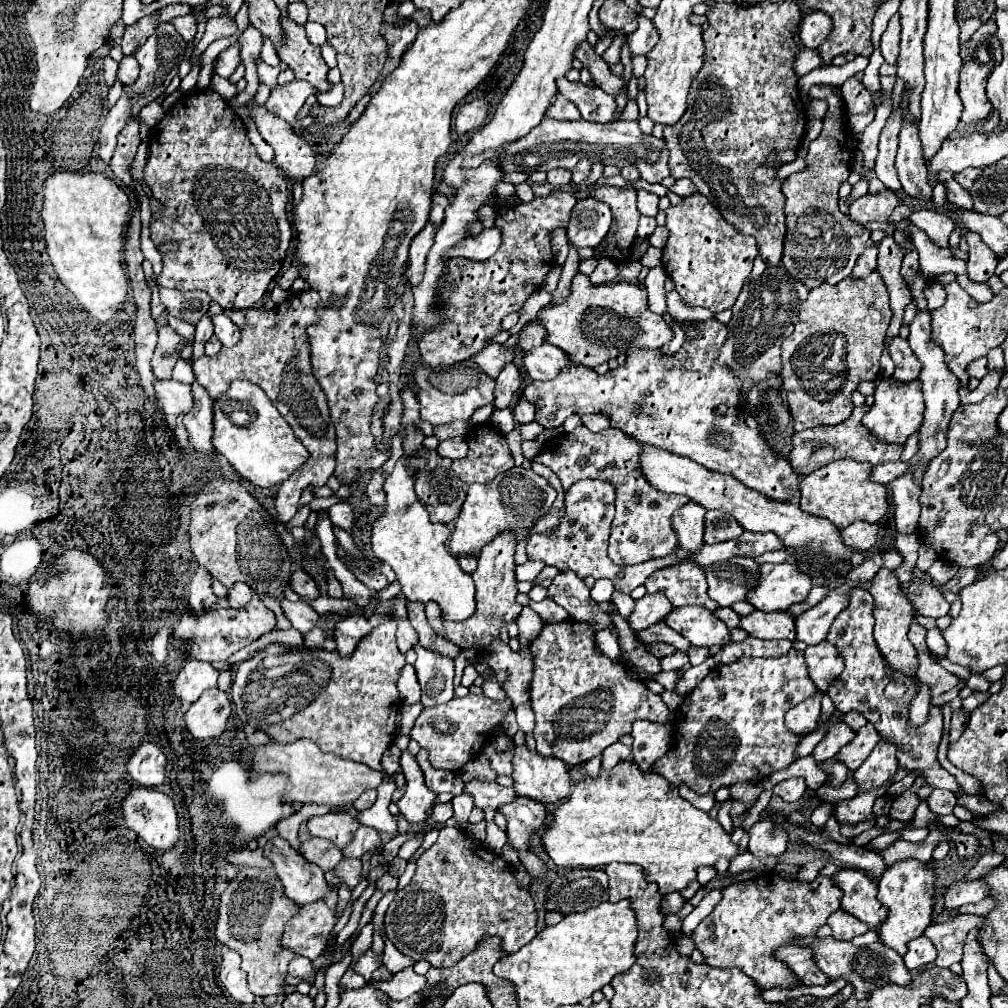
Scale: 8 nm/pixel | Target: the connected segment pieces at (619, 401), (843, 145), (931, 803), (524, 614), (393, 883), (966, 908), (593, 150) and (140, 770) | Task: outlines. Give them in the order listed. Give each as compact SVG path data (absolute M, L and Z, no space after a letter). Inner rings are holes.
M702 320L692 322L698 336L694 340L684 340L682 348L676 354L664 354L662 350L650 350L626 342L628 360L624 366L610 370L606 374L596 374L590 368L582 366L566 366L554 380L546 382L530 382L522 390L522 398L536 406L536 422L544 428L558 428L572 414L604 414L610 418L610 426L622 430L626 436L636 438L638 442L652 444L656 448L664 448L668 452L688 456L694 462L722 474L730 474L740 480L744 486L758 490L776 500L792 500L788 490L798 490L798 476L792 472L788 460L776 458L774 452L768 452L764 438L760 432L746 426L746 422L738 416L740 392L736 388L736 378L728 368L720 368L718 364L718 346L724 344L728 330L718 320Z
M812 86L808 92L812 98L824 98L828 102L828 112L824 118L824 128L816 140L810 142L806 156L808 168L800 174L792 174L784 180L786 196L786 244L782 264L790 276L800 280L806 288L816 288L820 284L838 284L852 274L858 256L864 252L870 234L842 214L838 208L838 188L850 174L850 162L854 158L854 138L842 124L844 104L842 96L832 86Z
M934 790L928 798L928 808L936 814L936 816L946 816L952 814L954 806L956 806L956 796L952 796L952 792L944 792L944 790Z
M524 606L520 616L516 618L516 624L520 628L520 634L518 634L518 640L520 640L520 646L522 648L528 648L530 642L540 634L544 622L541 621L540 616L530 608L530 606Z
M384 874L382 878L376 880L376 890L382 890L382 894L394 892L394 890L398 890L398 880L392 878L390 874Z
M988 896L986 899L981 900L978 903L967 904L961 906L958 909L958 913L960 914L973 914L977 916L985 917L988 912L995 906L994 898Z
M544 118L530 134L516 140L516 144L508 144L504 148L504 156L500 160L500 168L504 172L524 172L532 174L534 170L554 170L564 168L572 170L580 158L588 158L590 162L612 164L624 168L626 164L636 164L640 176L646 182L662 182L670 176L668 168L668 148L664 140L654 136L644 136L640 132L638 120L618 120L608 124L576 120L576 122L560 122L554 118Z
M144 742L140 748L136 748L126 764L128 774L140 784L140 786L160 786L164 782L166 772L166 756L160 752L156 744Z

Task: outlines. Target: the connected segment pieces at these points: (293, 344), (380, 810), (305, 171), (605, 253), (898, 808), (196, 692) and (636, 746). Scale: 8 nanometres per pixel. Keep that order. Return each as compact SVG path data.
M316 292L292 294L288 300L276 304L272 310L264 310L264 306L254 306L246 312L246 326L240 328L240 340L236 346L222 348L216 356L202 356L194 362L196 380L208 390L212 398L226 392L234 380L248 380L258 384L268 394L272 404L278 408L282 418L290 424L290 428L294 430L294 436L306 446L310 460L306 460L288 480L280 484L280 490L276 496L276 514L278 514L278 520L284 524L296 514L298 500L304 488L324 486L336 466L336 458L334 458L336 430L332 428L332 420L328 418L328 402L324 400L324 394L320 392L320 386L316 384L316 380L312 380L312 364L308 364L308 340L304 340L304 328L312 324L312 320L316 320Z
M382 780L382 784L378 786L378 798L374 802L372 808L368 810L362 810L358 812L356 820L362 824L362 826L368 826L368 828L374 828L378 832L396 832L396 818L390 814L388 806L390 806L390 798L392 798L392 792L396 790L396 784L394 780Z
M250 106L260 136L274 148L274 164L290 178L304 180L314 170L314 152L308 142L292 132L290 124L266 110L266 106Z
M590 188L588 194L610 206L616 232L606 236L596 248L594 258L612 258L618 262L628 262L632 256L632 246L636 240L636 226L640 212L636 208L636 190L632 188Z
M916 778L911 788L893 799L889 813L893 820L909 822L913 818L916 808L920 803L916 790L922 784L924 784L924 778Z
M188 660L178 672L172 688L178 700L192 704L200 698L204 690L216 688L216 680L218 680L218 670L212 668L212 664L204 664L200 660Z
M636 720L630 736L634 738L632 758L642 770L650 770L650 766L672 748L672 728L668 724L660 726L648 720Z

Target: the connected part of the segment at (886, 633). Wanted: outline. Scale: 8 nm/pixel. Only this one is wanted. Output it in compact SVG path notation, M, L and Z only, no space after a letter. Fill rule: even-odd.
M880 568L880 572L872 578L872 584L868 588L868 592L874 596L874 640L876 646L880 648L880 654L884 658L884 662L888 664L888 668L892 672L900 672L904 676L916 676L916 668L918 668L918 658L916 658L916 650L908 640L908 628L912 624L912 606L908 604L908 600L902 594L900 582L894 574L894 570L888 568Z

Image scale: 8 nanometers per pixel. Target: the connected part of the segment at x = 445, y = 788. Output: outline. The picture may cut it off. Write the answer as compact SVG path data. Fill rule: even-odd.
M420 750L418 754L418 764L424 772L424 780L426 780L426 786L434 792L434 794L442 794L442 792L448 792L452 796L458 796L462 794L464 790L464 782L460 778L458 772L444 772L444 770L436 770L432 766L428 766L426 762L426 752Z

